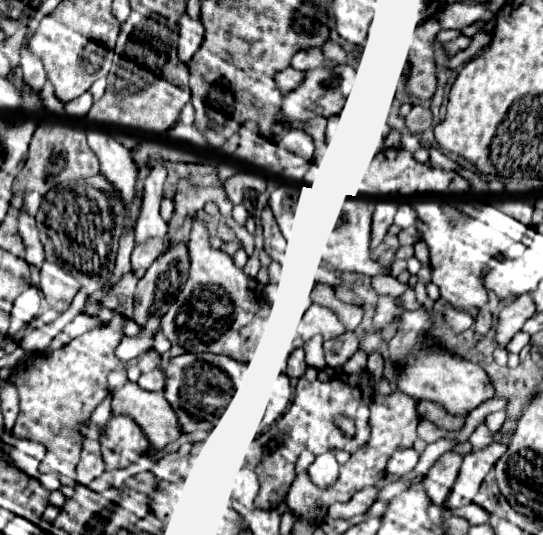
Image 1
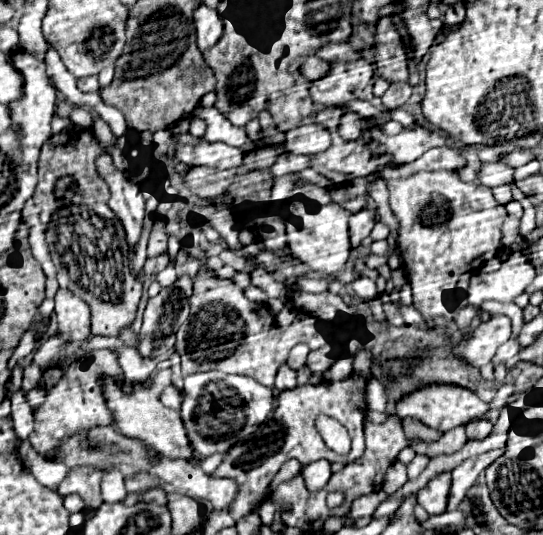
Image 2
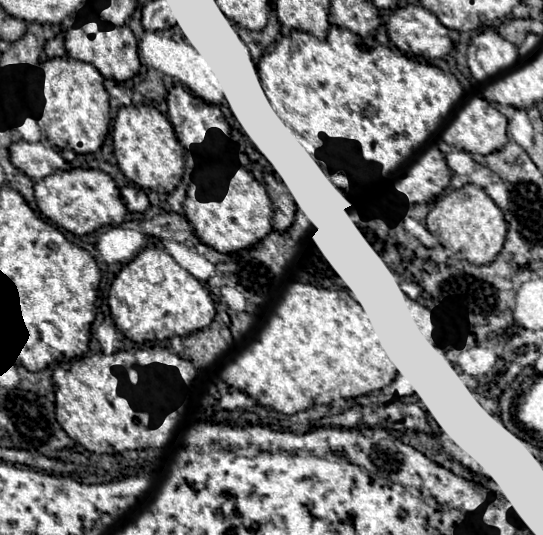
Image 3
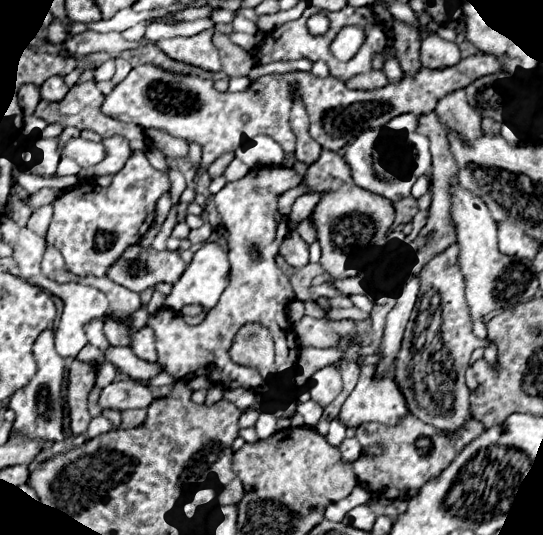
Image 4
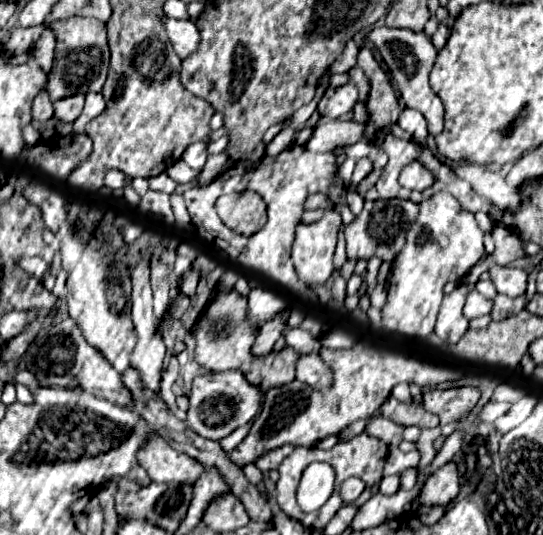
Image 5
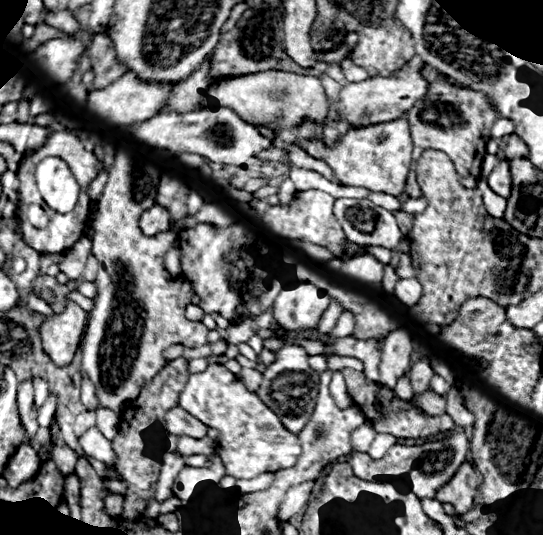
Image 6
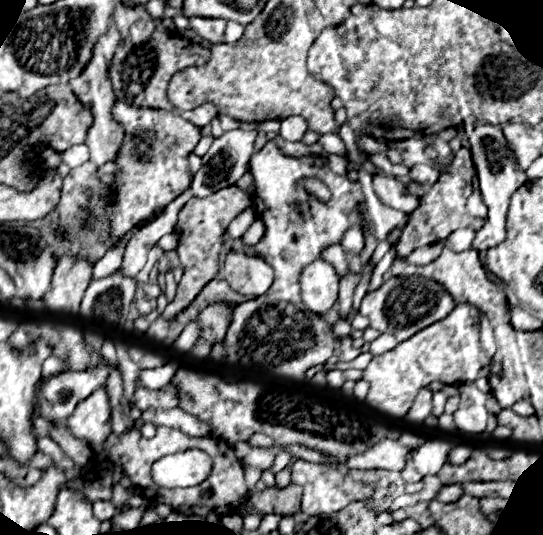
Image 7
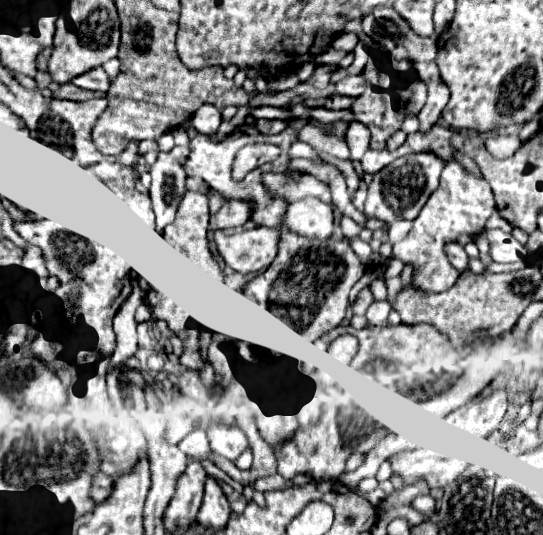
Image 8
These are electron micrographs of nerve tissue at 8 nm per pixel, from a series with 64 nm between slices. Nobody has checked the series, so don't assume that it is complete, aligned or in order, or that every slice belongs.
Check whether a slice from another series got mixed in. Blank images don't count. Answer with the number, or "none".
3

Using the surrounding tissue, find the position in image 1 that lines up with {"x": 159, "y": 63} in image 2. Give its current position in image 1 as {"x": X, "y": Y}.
{"x": 143, "y": 76}

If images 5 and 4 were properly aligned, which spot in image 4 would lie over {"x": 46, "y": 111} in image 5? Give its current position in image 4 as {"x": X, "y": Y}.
{"x": 383, "y": 525}

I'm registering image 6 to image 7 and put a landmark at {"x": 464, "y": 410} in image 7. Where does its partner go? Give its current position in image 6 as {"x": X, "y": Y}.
{"x": 196, "y": 471}

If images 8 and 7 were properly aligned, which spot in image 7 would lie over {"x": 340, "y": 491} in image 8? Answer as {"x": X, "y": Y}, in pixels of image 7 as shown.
{"x": 229, "y": 458}

